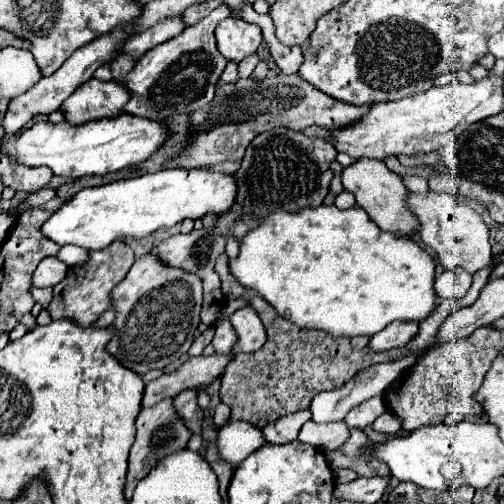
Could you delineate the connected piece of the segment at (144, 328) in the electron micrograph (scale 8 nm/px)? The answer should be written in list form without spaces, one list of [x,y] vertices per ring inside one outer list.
[[[148,251],[146,255],[138,257],[128,271],[126,279],[112,291],[114,299],[114,337],[108,343],[108,351],[128,369],[144,375],[148,369],[162,369],[176,361],[182,353],[186,353],[194,341],[194,331],[200,323],[200,309],[202,309],[202,281],[198,275],[166,265],[156,253]]]

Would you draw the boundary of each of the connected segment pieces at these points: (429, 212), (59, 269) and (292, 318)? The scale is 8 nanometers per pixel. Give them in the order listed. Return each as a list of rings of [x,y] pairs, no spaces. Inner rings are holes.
[[[434,191],[428,195],[410,193],[408,205],[418,215],[422,243],[434,251],[434,255],[442,261],[446,269],[464,267],[466,271],[476,273],[484,267],[494,265],[494,257],[488,241],[488,227],[484,225],[482,217],[476,211],[472,211],[468,205],[460,203],[452,195],[442,195]]]
[[[46,257],[40,261],[40,265],[34,271],[34,279],[32,283],[36,287],[54,287],[56,283],[60,283],[66,275],[66,265],[56,259],[56,257]]]
[[[320,205],[298,213],[274,211],[262,225],[244,235],[238,257],[230,261],[230,271],[296,327],[320,329],[334,337],[372,337],[392,321],[420,323],[440,303],[434,291],[436,259],[412,237],[382,231],[360,207],[340,211],[334,205]]]

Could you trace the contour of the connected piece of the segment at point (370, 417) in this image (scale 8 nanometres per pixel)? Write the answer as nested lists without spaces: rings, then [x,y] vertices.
[[[372,397],[364,403],[360,403],[358,407],[354,407],[348,415],[346,415],[346,423],[348,427],[368,427],[374,423],[374,419],[384,413],[386,407],[384,407],[384,401],[382,397]]]

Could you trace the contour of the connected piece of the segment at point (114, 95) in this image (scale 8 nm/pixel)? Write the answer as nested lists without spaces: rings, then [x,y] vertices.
[[[90,79],[80,89],[74,91],[64,103],[62,111],[66,121],[80,125],[84,121],[94,121],[102,117],[112,117],[130,101],[130,91],[120,81],[100,81]]]

